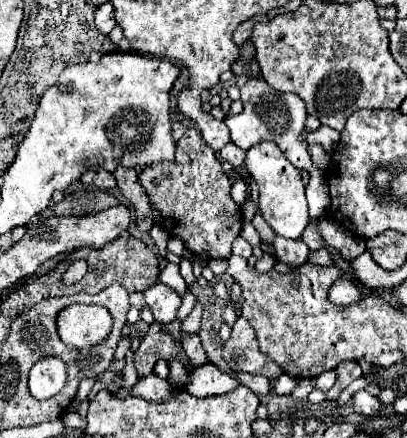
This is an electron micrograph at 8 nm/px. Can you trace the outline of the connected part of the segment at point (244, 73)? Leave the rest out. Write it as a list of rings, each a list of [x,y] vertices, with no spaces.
[[[247,41],[243,47],[241,47],[241,57],[239,61],[233,65],[233,73],[237,77],[259,77],[259,65],[257,65],[257,59],[255,59],[255,51],[253,51],[253,43]]]

